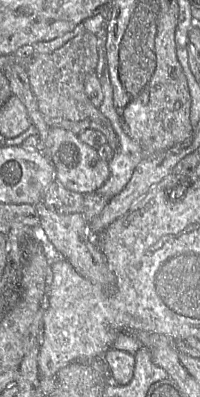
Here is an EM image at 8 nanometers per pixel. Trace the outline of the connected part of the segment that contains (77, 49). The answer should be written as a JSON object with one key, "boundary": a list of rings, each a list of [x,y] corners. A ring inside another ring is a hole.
{"boundary":[[[86,31],[51,53],[32,56],[26,72],[38,108],[50,128],[63,128],[76,135],[87,129],[98,130],[105,135],[107,144],[115,151],[119,146],[119,138],[111,122],[94,106],[84,89],[86,76],[97,68],[97,39],[97,35]]]}

